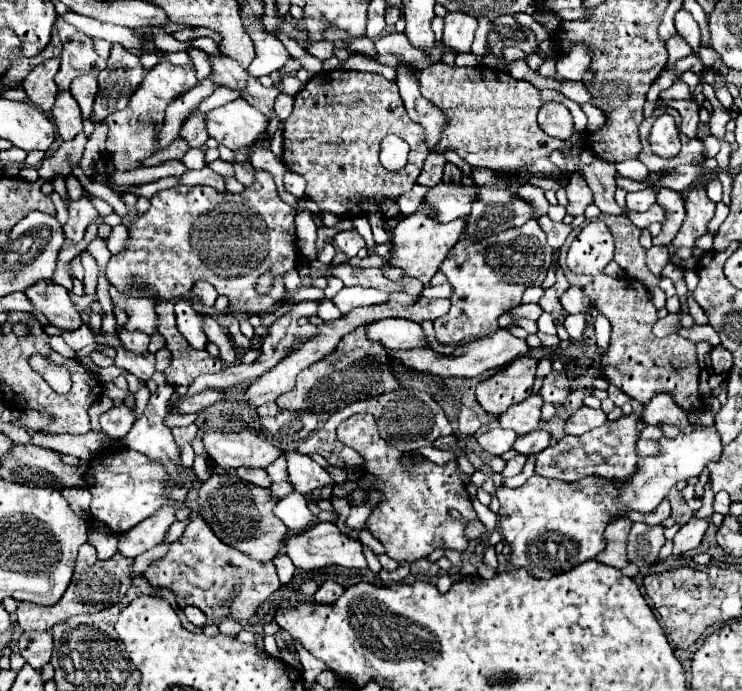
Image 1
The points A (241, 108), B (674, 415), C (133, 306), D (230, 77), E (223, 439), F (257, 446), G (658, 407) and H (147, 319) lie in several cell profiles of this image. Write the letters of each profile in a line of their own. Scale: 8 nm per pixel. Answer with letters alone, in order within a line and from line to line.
A
B G
C H
D
E F

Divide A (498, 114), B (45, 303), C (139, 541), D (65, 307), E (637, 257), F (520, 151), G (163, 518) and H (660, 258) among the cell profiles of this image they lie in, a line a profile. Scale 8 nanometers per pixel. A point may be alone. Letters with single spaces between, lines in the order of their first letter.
A F
B D
C G
E
H

